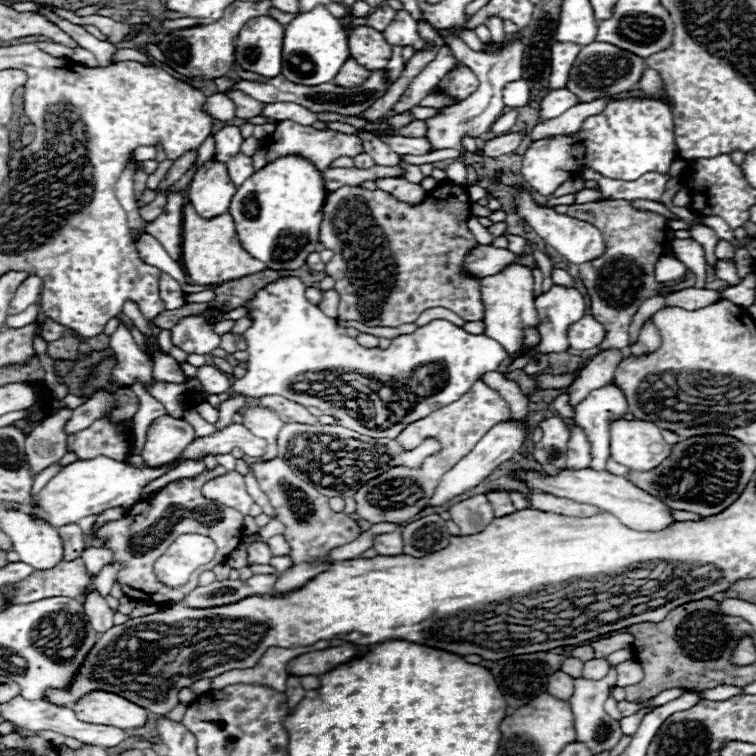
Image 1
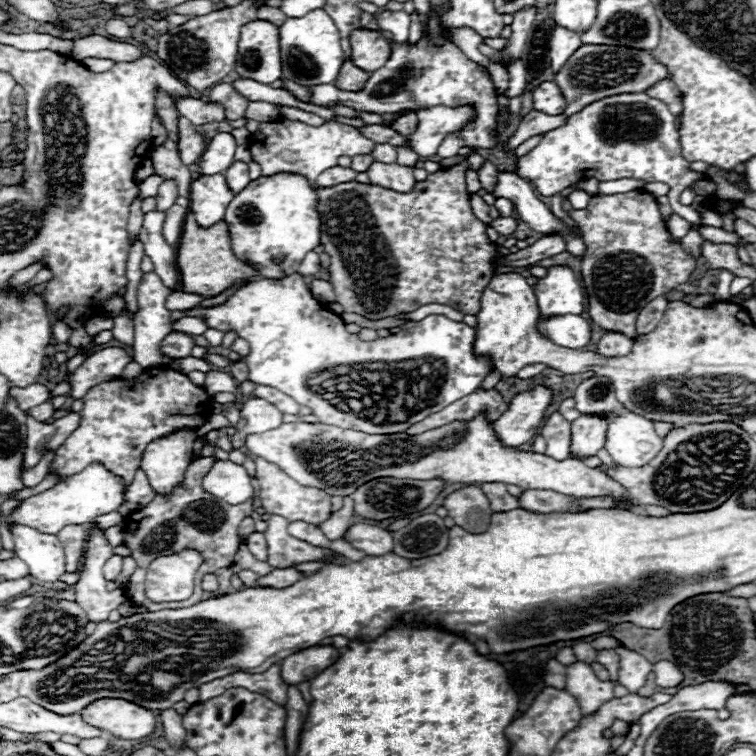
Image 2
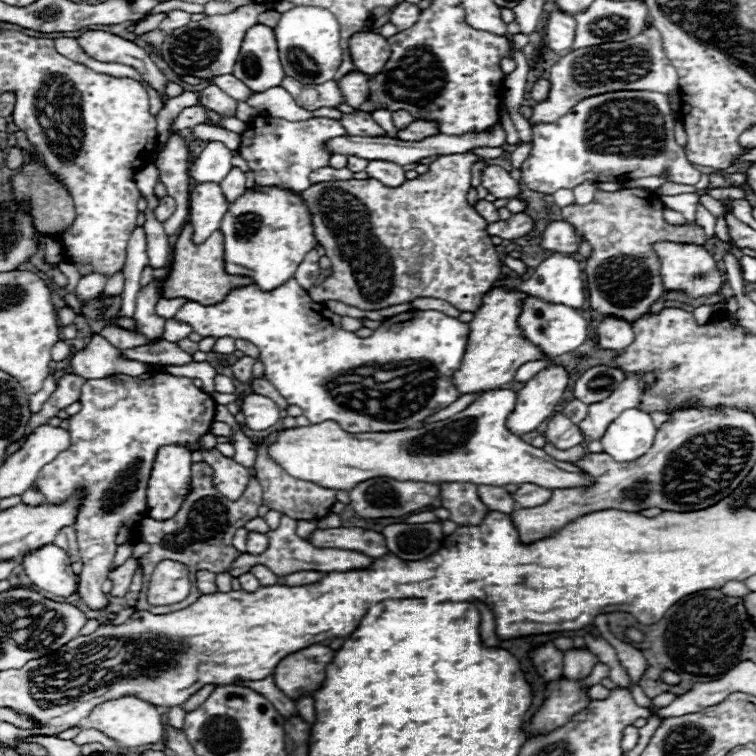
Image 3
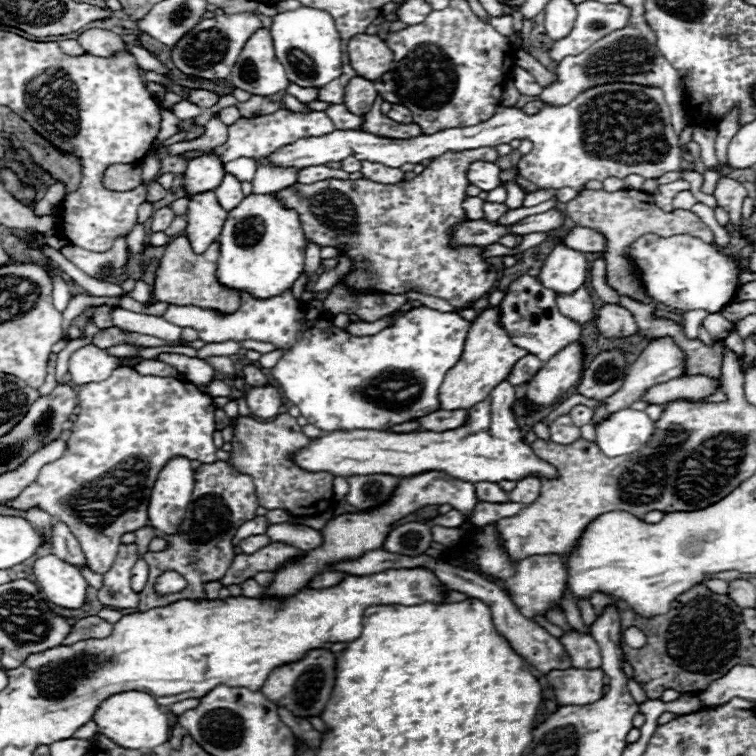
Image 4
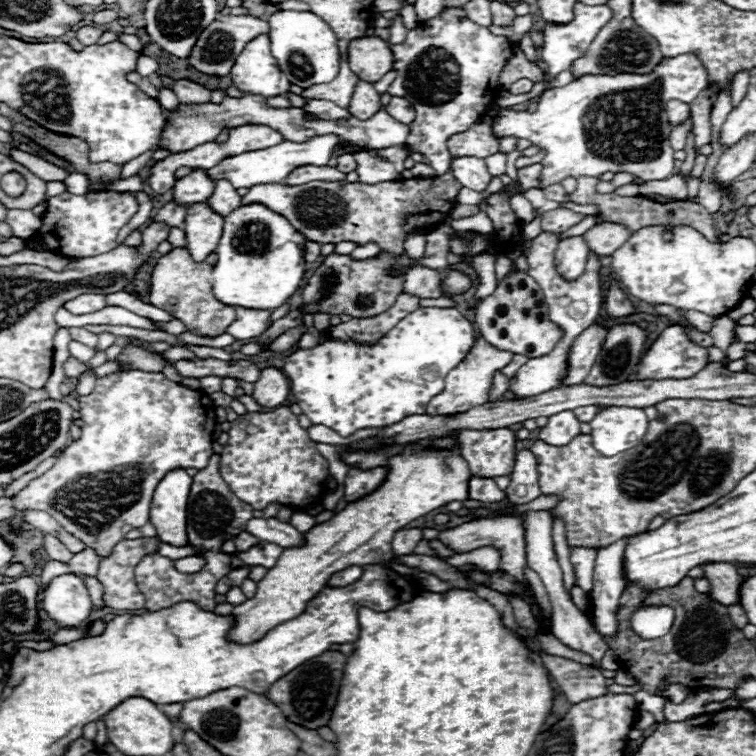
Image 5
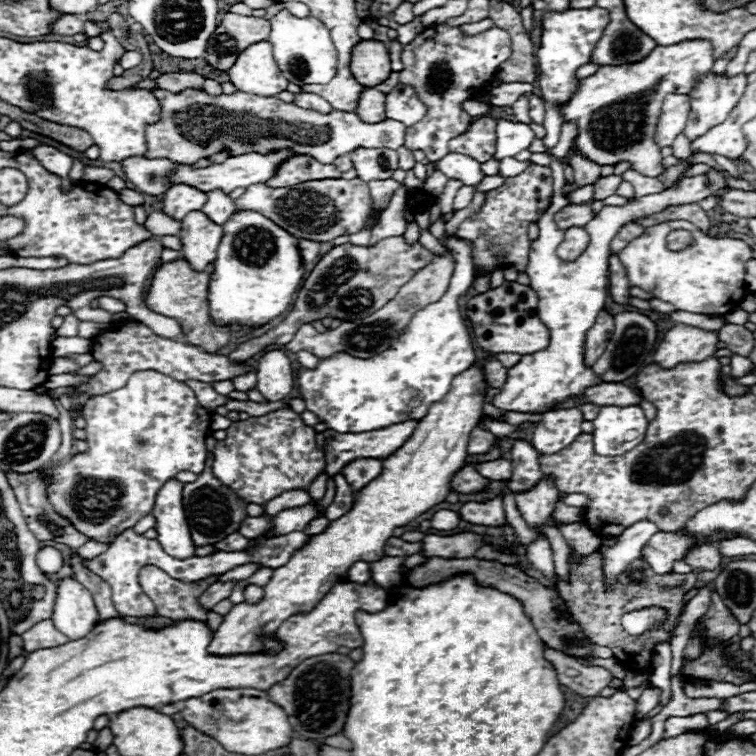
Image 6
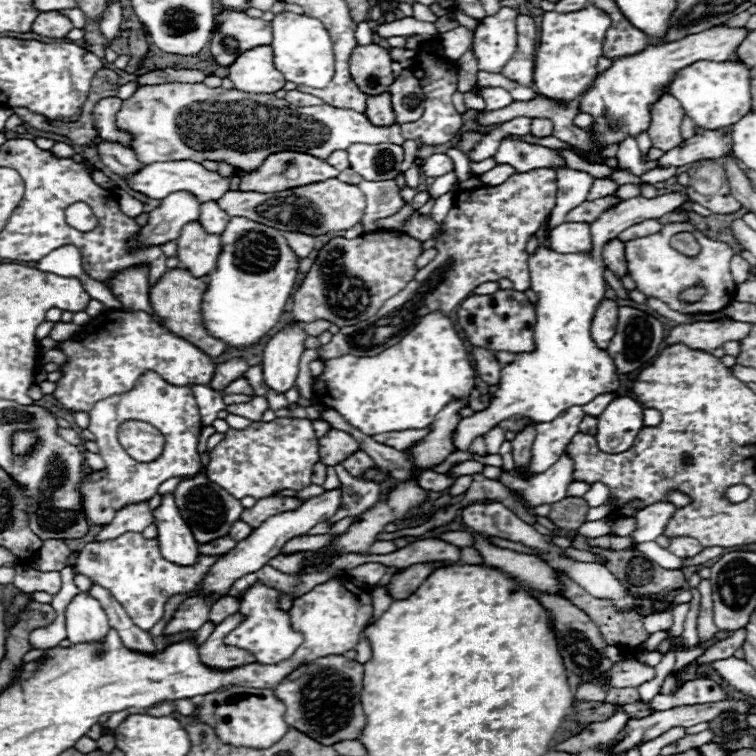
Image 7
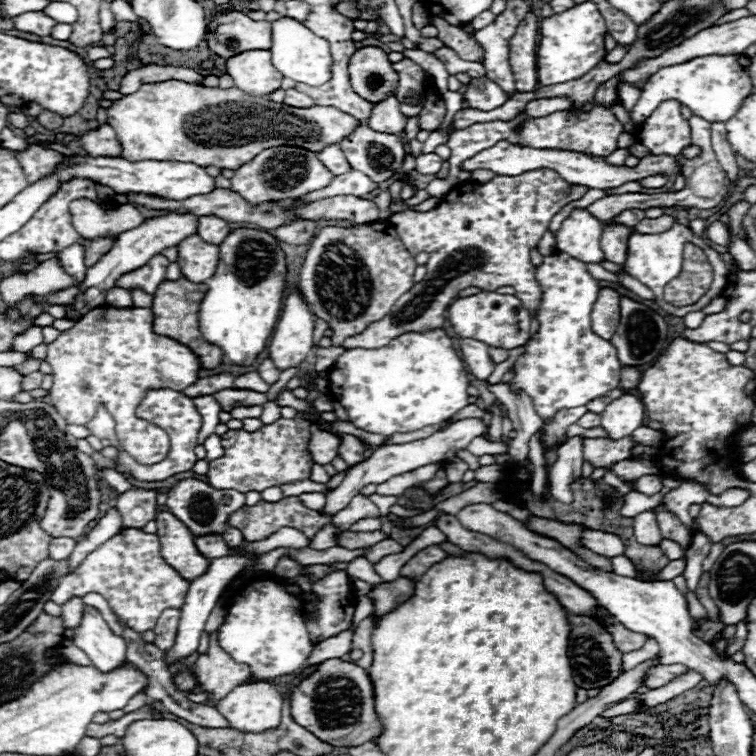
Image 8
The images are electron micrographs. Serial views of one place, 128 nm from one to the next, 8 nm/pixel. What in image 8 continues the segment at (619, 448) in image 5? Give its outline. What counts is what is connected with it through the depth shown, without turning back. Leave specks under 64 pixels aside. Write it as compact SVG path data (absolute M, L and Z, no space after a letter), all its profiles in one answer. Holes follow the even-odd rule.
M624 394L616 402L608 404L606 410L600 414L602 428L608 432L610 440L620 440L624 436L630 436L636 428L644 424L644 404L638 396Z

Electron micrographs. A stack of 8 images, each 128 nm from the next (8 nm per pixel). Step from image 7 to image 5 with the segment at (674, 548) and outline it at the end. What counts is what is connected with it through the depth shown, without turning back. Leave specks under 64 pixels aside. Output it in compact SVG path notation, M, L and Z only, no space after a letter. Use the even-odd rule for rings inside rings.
M718 562L718 564L706 564L706 566L702 566L702 570L706 572L708 582L712 584L710 596L716 602L722 602L722 604L738 604L742 576L738 574L736 566Z

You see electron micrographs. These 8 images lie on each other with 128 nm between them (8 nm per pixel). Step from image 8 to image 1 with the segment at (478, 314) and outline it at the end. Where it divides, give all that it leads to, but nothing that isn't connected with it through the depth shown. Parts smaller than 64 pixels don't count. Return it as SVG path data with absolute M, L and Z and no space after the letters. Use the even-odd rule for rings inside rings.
M592 314L582 316L570 330L568 330L568 342L574 350L590 350L596 348L606 336L604 324L596 322Z

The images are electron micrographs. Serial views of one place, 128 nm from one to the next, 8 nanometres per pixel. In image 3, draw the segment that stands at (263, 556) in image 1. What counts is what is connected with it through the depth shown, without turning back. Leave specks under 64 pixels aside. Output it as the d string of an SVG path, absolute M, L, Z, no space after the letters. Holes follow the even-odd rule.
M250 532L248 534L248 542L246 542L246 552L248 554L258 556L258 554L262 554L266 550L266 546L268 546L266 534L260 534L260 532Z

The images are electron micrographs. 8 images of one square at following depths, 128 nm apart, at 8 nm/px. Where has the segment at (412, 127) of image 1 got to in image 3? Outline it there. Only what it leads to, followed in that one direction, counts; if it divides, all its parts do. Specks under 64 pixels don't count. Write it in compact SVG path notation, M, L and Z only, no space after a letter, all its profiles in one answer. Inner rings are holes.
M406 110L392 112L392 118L394 118L394 126L396 126L396 130L404 130L408 124L412 124L412 122L414 122L412 114L408 114Z

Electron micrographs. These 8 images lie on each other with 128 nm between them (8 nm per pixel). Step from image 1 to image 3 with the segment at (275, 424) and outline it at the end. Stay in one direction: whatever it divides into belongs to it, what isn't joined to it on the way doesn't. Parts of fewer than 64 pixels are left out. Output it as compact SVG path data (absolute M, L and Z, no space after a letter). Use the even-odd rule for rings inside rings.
M260 394L246 396L240 410L246 418L244 426L254 432L264 432L280 422L280 410L278 410L276 402L272 402L270 398L264 398Z

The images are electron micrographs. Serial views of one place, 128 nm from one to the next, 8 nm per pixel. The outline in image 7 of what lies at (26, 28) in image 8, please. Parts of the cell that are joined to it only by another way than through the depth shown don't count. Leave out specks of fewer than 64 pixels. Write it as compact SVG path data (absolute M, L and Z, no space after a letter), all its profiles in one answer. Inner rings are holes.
M40 12L40 16L32 24L32 32L48 38L64 38L72 30L70 18L58 12Z

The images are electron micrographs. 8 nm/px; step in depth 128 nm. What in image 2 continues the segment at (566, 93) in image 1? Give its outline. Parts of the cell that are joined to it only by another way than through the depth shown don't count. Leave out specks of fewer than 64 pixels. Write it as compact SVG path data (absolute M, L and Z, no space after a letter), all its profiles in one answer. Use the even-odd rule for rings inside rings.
M542 82L534 90L534 108L544 114L562 114L566 110L566 98L554 82Z

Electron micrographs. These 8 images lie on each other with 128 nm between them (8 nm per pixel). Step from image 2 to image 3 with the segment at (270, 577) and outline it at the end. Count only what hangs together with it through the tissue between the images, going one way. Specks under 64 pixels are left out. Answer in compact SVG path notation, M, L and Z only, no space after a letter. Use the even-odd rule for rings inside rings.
M304 570L300 574L286 574L284 584L286 586L304 586L304 584L314 584L320 578L322 578L322 574L308 574L308 570Z

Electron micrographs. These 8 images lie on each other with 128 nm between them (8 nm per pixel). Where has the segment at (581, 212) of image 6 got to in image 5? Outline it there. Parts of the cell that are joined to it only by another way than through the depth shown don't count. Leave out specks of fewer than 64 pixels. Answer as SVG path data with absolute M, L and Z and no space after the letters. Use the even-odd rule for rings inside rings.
M556 208L556 210L542 214L542 230L552 232L552 234L560 234L560 232L572 228L574 224L578 224L582 218L584 218L582 214L576 214L568 208Z

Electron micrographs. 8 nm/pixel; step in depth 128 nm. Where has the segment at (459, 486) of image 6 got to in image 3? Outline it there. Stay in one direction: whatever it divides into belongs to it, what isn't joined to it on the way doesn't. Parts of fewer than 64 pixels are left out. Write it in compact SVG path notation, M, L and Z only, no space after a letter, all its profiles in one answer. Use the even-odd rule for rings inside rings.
M478 486L478 494L480 494L482 502L490 510L498 510L498 512L504 512L504 514L512 514L514 508L516 508L516 502L514 502L512 494L508 494L500 486Z

